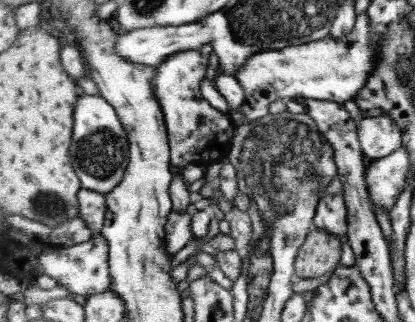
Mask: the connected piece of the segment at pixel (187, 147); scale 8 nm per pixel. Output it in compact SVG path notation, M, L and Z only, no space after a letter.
M208 43L201 49L170 55L163 63L157 65L154 92L161 102L167 121L172 148L172 167L175 170L182 170L191 163L207 167L230 155L232 139L236 135L237 126L233 124L229 113L213 107L204 98L201 89L211 51L214 51L214 47L212 43Z

